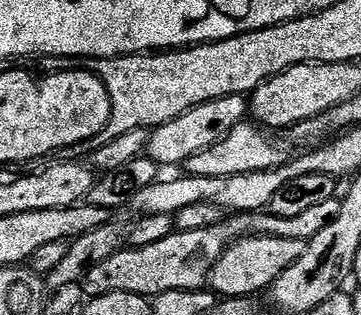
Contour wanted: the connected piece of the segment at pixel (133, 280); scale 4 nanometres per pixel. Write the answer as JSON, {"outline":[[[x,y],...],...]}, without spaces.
{"outline":[[[335,197],[315,205],[313,209],[307,209],[305,213],[299,213],[296,217],[276,217],[269,213],[234,213],[208,229],[175,230],[174,234],[164,237],[164,241],[156,241],[156,245],[130,245],[117,251],[112,257],[95,263],[80,287],[87,291],[90,299],[98,299],[108,293],[136,293],[153,297],[168,293],[168,289],[200,291],[209,284],[210,274],[218,258],[236,240],[247,239],[249,235],[267,235],[309,241],[340,217],[341,208],[341,198]]]}

